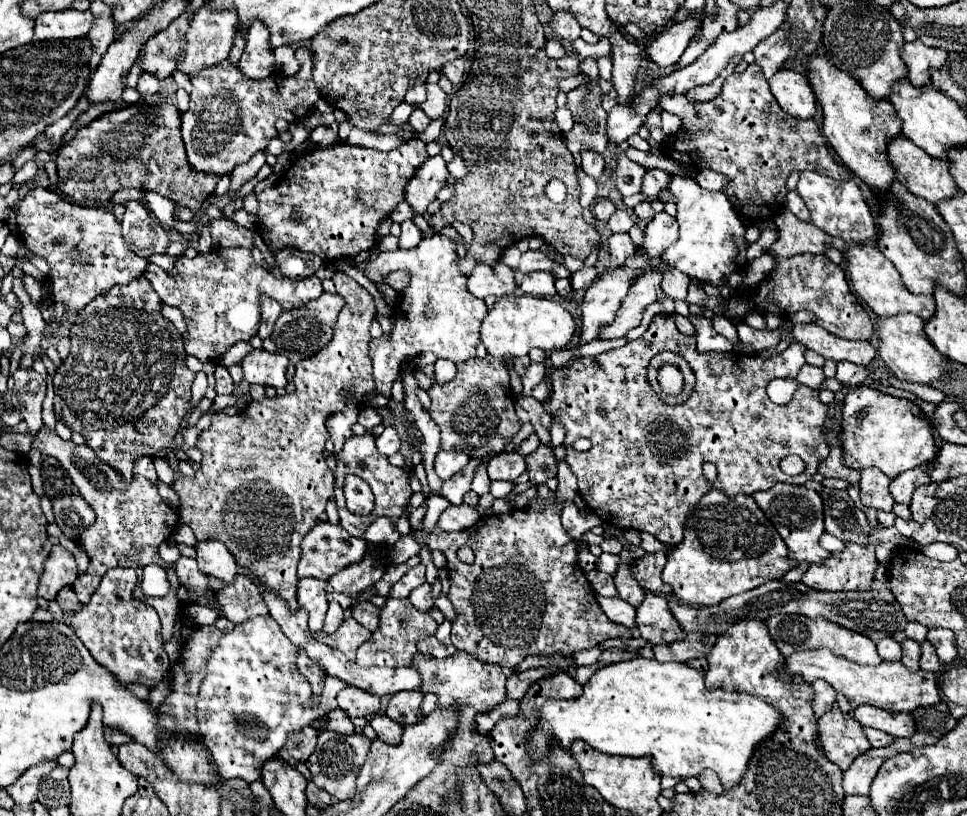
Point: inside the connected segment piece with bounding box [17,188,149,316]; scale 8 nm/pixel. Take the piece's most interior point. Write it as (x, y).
(83, 245)

